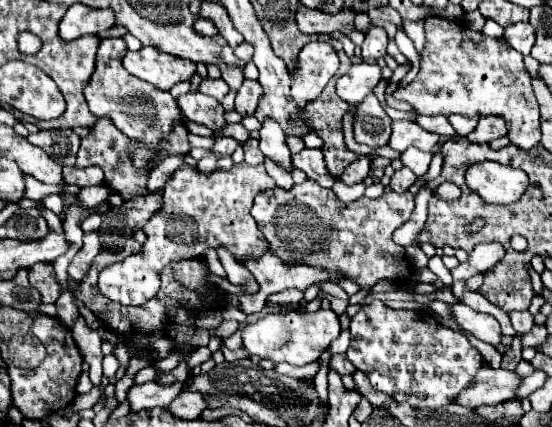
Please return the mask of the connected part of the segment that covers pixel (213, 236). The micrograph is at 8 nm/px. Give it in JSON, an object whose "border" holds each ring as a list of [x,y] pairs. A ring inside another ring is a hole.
{"border":[[[241,162],[241,164],[235,164],[229,172],[211,172],[207,176],[197,172],[197,168],[181,166],[173,174],[173,178],[167,182],[167,188],[165,188],[165,194],[163,194],[163,202],[165,202],[163,210],[153,214],[153,218],[143,228],[143,232],[147,234],[147,242],[143,244],[143,252],[127,256],[123,262],[107,266],[99,274],[99,282],[97,282],[99,292],[113,302],[119,302],[119,304],[125,304],[125,306],[141,306],[157,294],[159,272],[163,270],[163,266],[167,266],[175,260],[205,260],[205,252],[209,248],[213,248],[213,250],[227,248],[237,262],[261,258],[265,252],[269,252],[269,246],[267,246],[267,240],[259,232],[259,228],[257,228],[257,224],[255,224],[255,220],[249,212],[251,212],[251,206],[253,206],[253,198],[261,190],[267,190],[269,184],[273,186],[273,178],[265,172],[263,164],[251,166],[247,162]]]}

